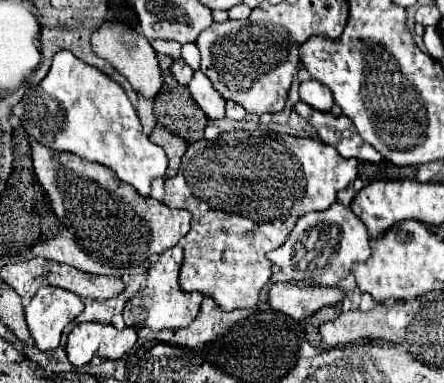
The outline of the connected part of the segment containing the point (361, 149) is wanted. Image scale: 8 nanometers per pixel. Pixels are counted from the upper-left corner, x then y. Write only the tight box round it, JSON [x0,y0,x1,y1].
[294,102,382,162]

